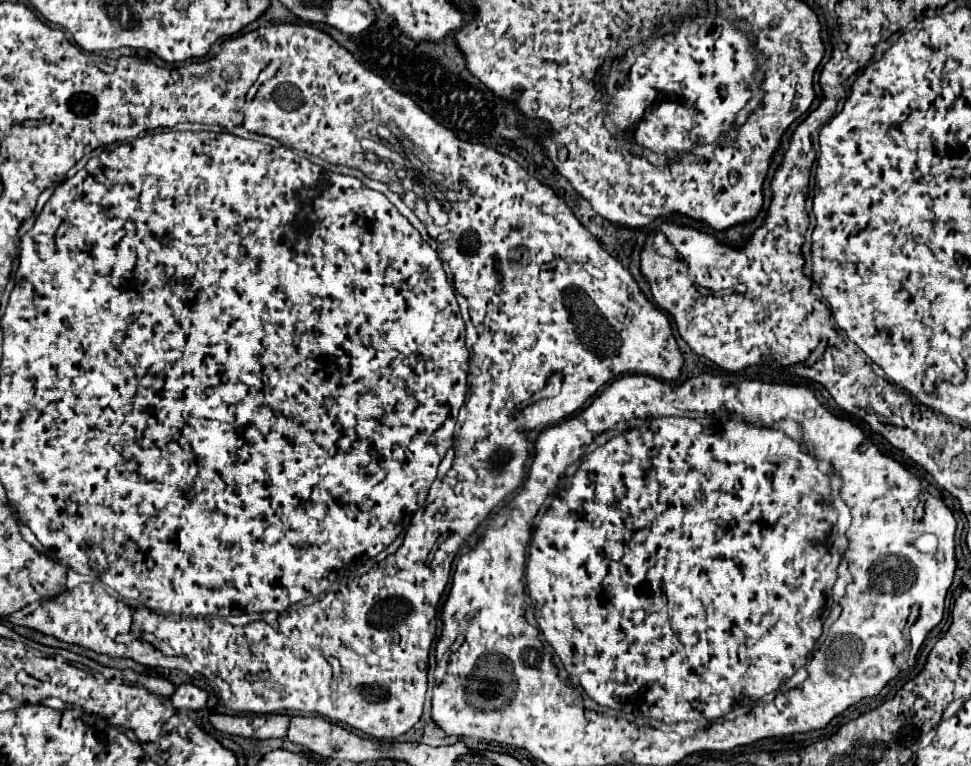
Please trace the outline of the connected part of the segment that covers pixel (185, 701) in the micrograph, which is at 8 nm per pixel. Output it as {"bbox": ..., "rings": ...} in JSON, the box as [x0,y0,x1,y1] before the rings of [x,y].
{"bbox":[170,684,208,710],"rings":[[[180,684],[174,694],[170,696],[174,708],[180,708],[180,710],[200,710],[206,706],[206,700],[208,700],[208,694],[200,688],[196,688],[194,684]]]}

